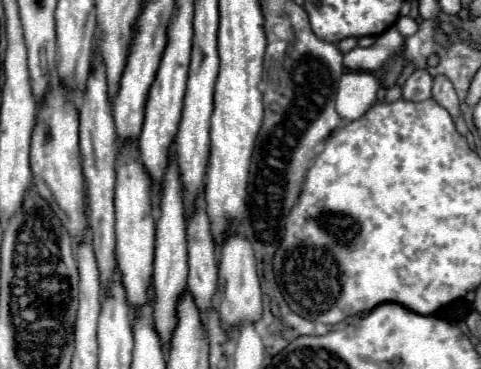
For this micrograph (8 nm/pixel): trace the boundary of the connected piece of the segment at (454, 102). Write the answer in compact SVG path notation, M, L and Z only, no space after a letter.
M435 76L433 80L433 100L443 106L453 120L459 118L459 100L453 90L453 84L445 76Z

